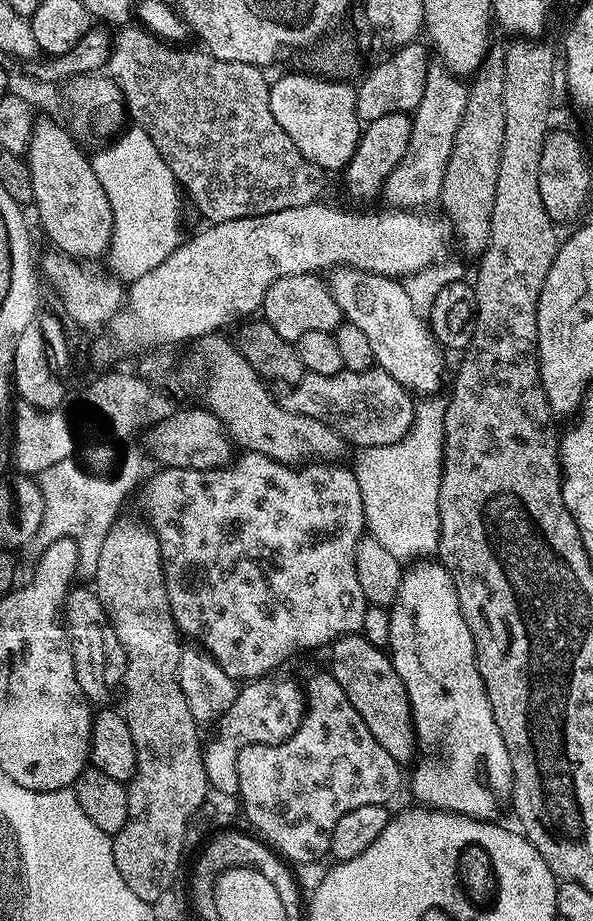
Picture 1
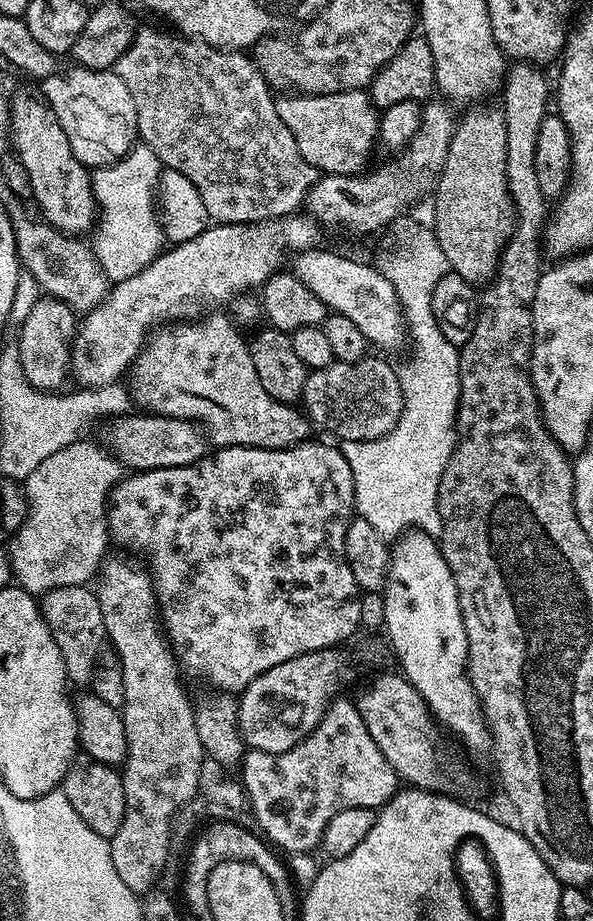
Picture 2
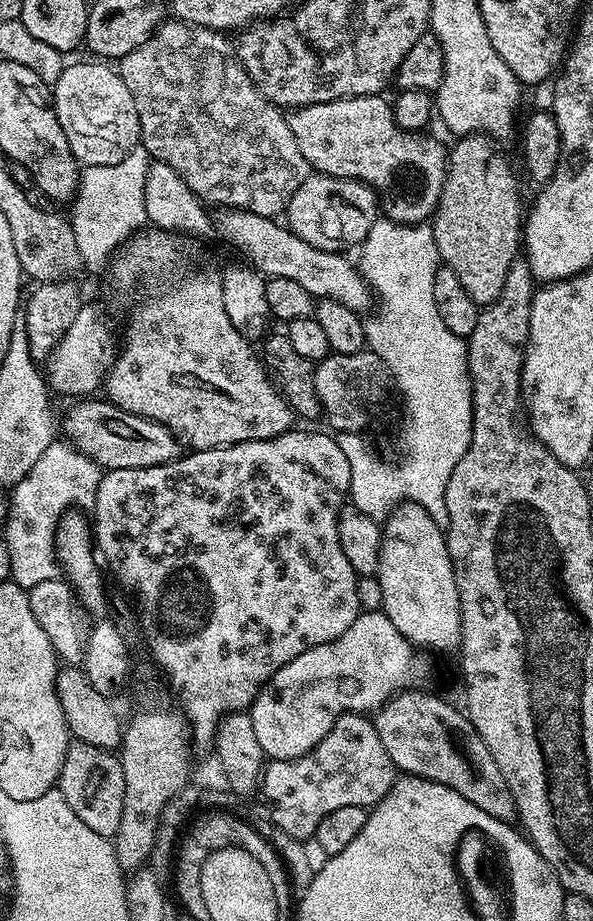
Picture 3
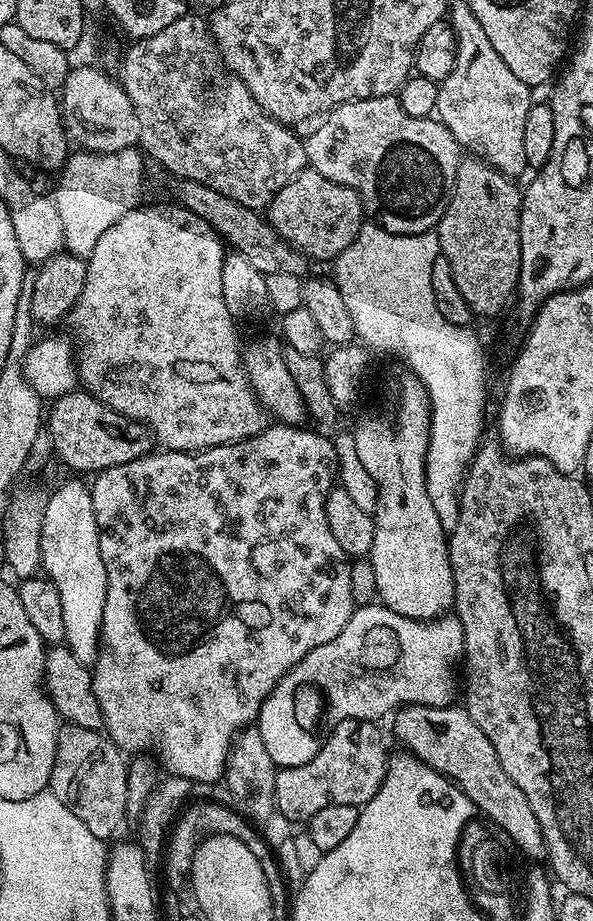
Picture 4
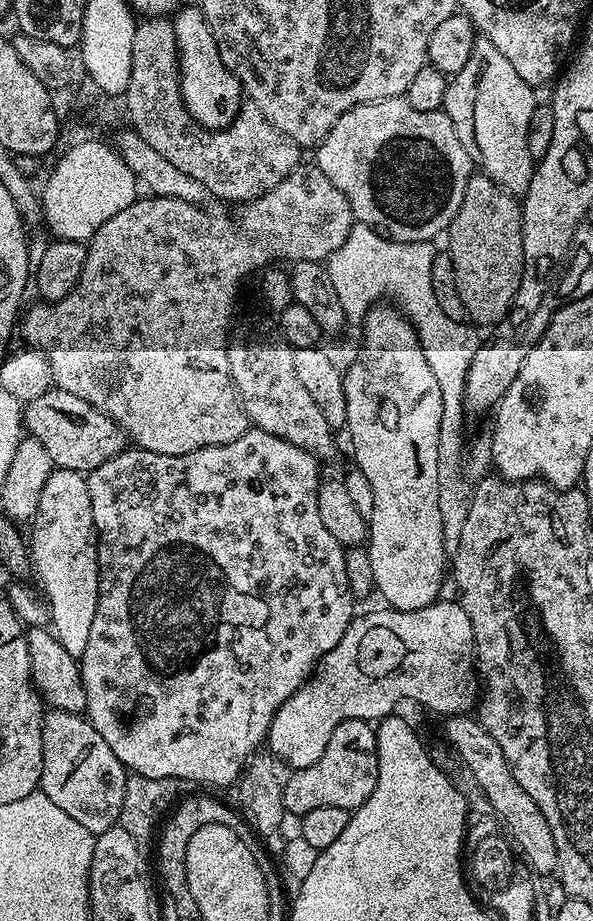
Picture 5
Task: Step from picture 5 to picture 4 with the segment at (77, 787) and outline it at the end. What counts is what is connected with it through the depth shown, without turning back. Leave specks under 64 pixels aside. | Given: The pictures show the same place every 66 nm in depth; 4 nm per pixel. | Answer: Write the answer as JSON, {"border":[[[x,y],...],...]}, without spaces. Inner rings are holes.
{"border":[[[64,724],[56,738],[54,769],[51,770],[48,790],[67,806],[76,818],[81,819],[95,837],[108,840],[119,830],[124,816],[127,817],[128,814],[127,765],[123,751],[101,731]]]}

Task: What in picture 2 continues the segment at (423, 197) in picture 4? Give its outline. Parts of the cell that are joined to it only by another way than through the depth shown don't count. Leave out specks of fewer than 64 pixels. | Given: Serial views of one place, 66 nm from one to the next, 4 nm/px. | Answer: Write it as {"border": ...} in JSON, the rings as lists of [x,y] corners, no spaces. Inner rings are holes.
{"border":[[[367,91],[321,96],[284,94],[276,100],[276,109],[278,118],[282,118],[290,134],[294,134],[302,158],[317,173],[355,176],[369,167],[372,143],[375,145],[378,140],[378,112]]]}

